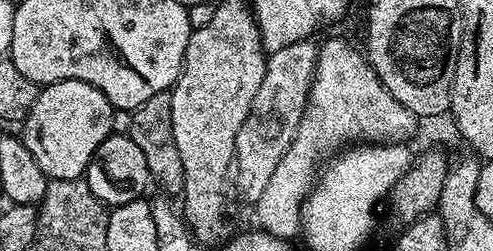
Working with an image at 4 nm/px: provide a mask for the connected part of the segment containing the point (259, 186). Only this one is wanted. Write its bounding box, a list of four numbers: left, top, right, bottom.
[233,40,319,203]

